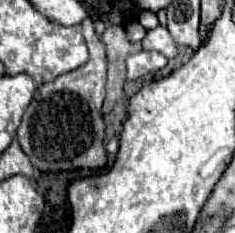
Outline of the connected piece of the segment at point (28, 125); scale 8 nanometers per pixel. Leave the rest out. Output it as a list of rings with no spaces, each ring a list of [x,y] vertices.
[[[91,17],[81,21],[83,37],[89,47],[89,61],[51,83],[41,85],[17,129],[17,139],[23,153],[31,163],[41,171],[69,171],[69,169],[99,169],[105,167],[107,155],[103,147],[105,123],[101,115],[101,105],[105,99],[105,75],[107,75],[107,57],[105,45],[93,29]]]

